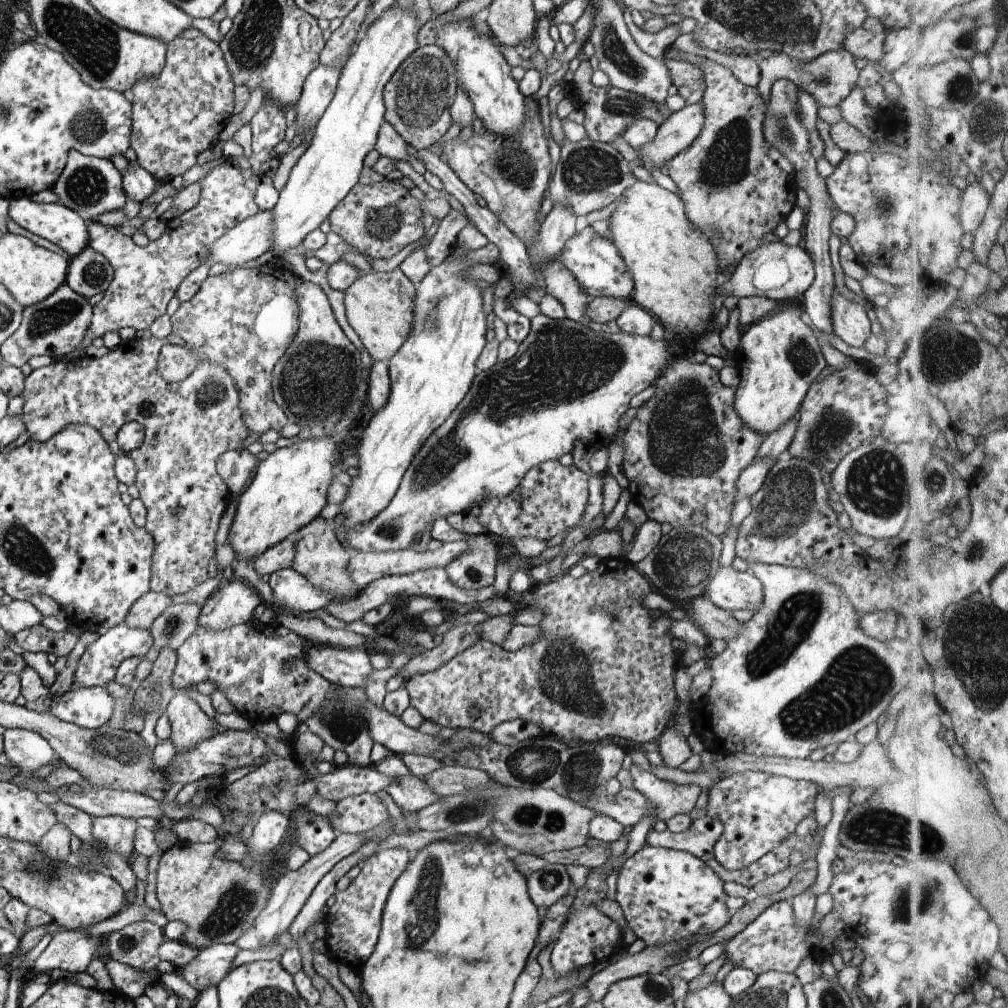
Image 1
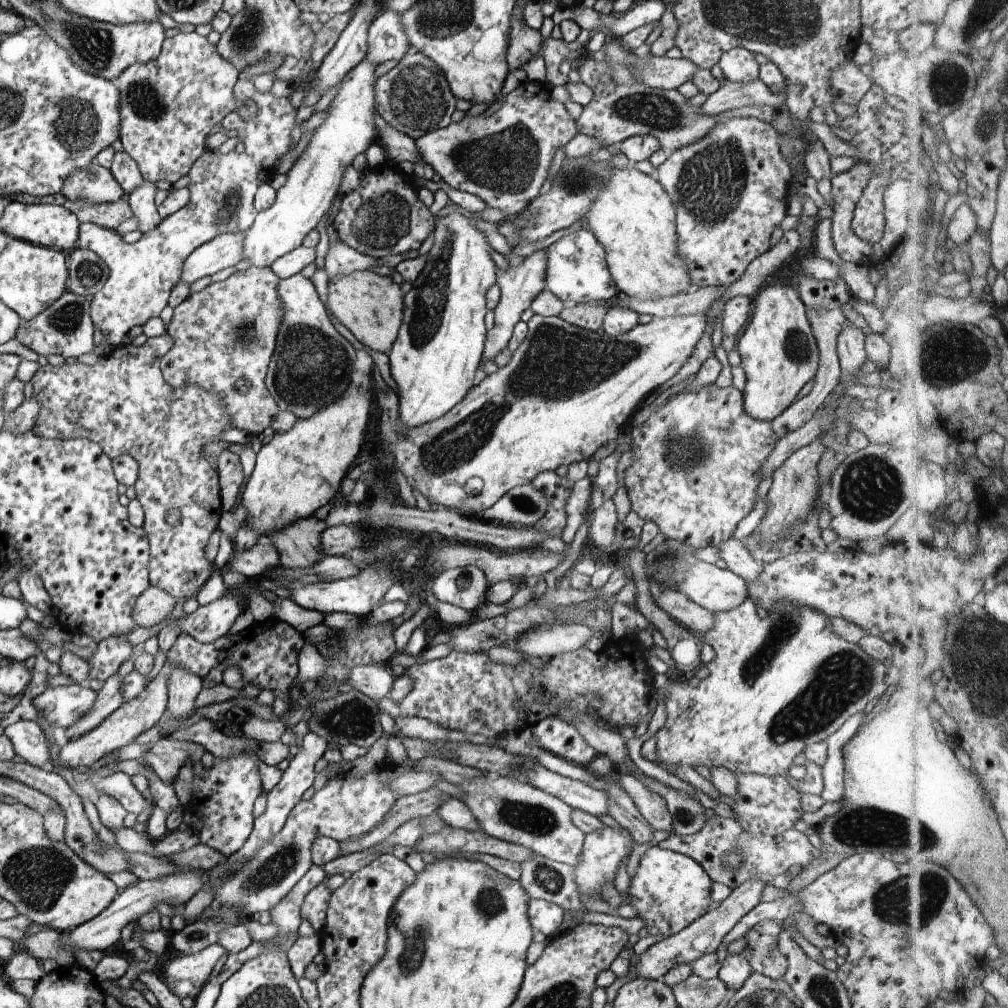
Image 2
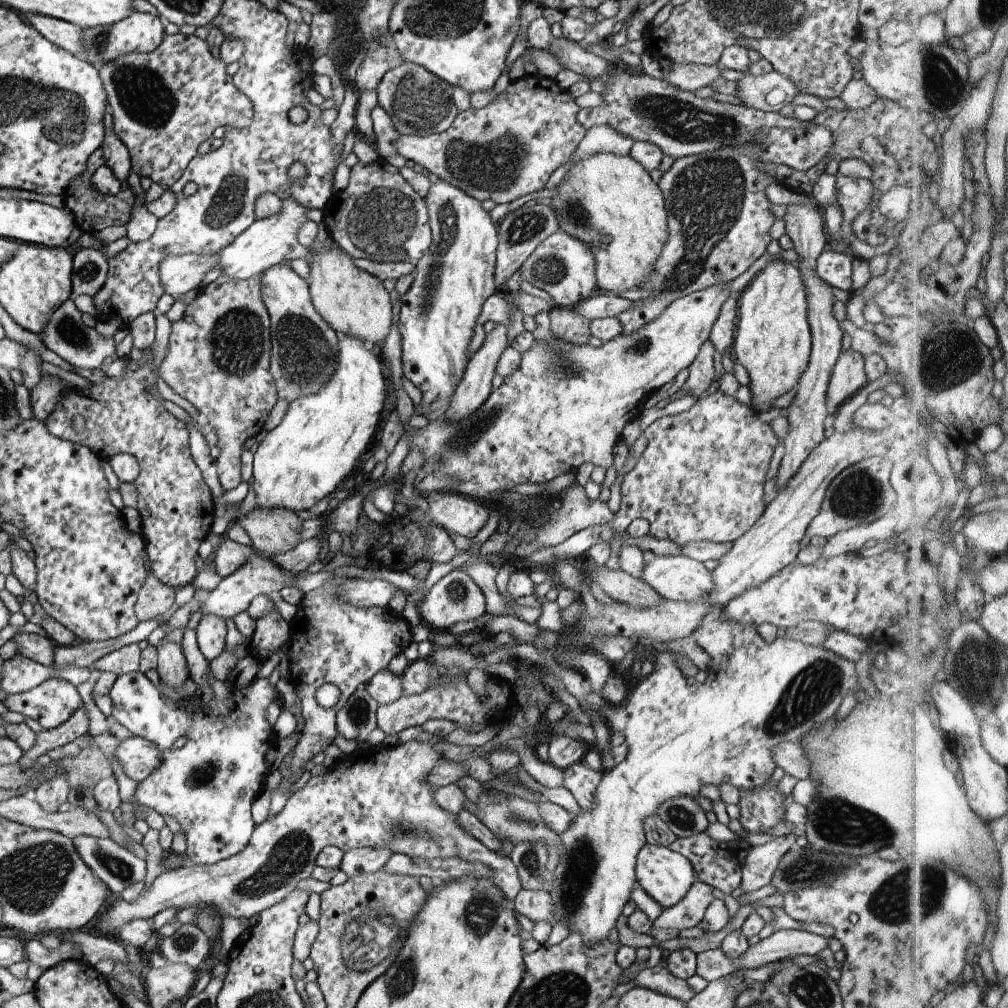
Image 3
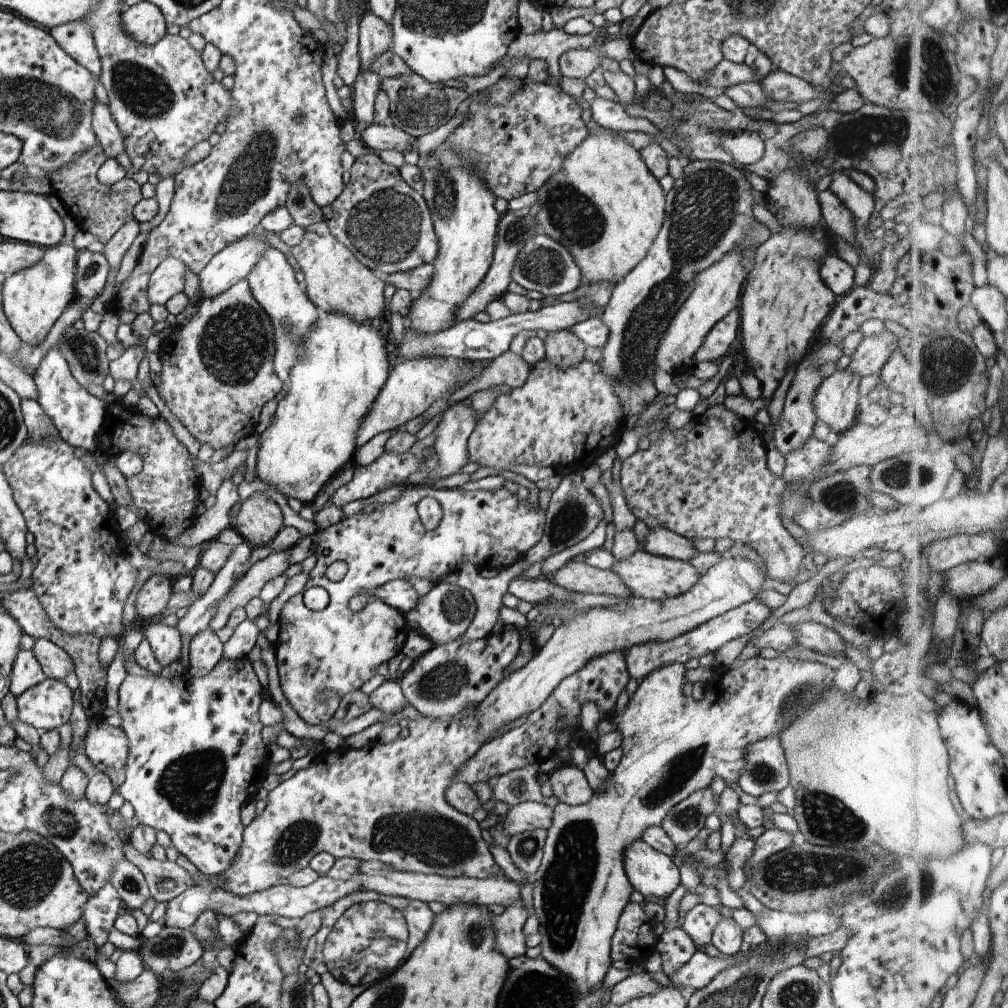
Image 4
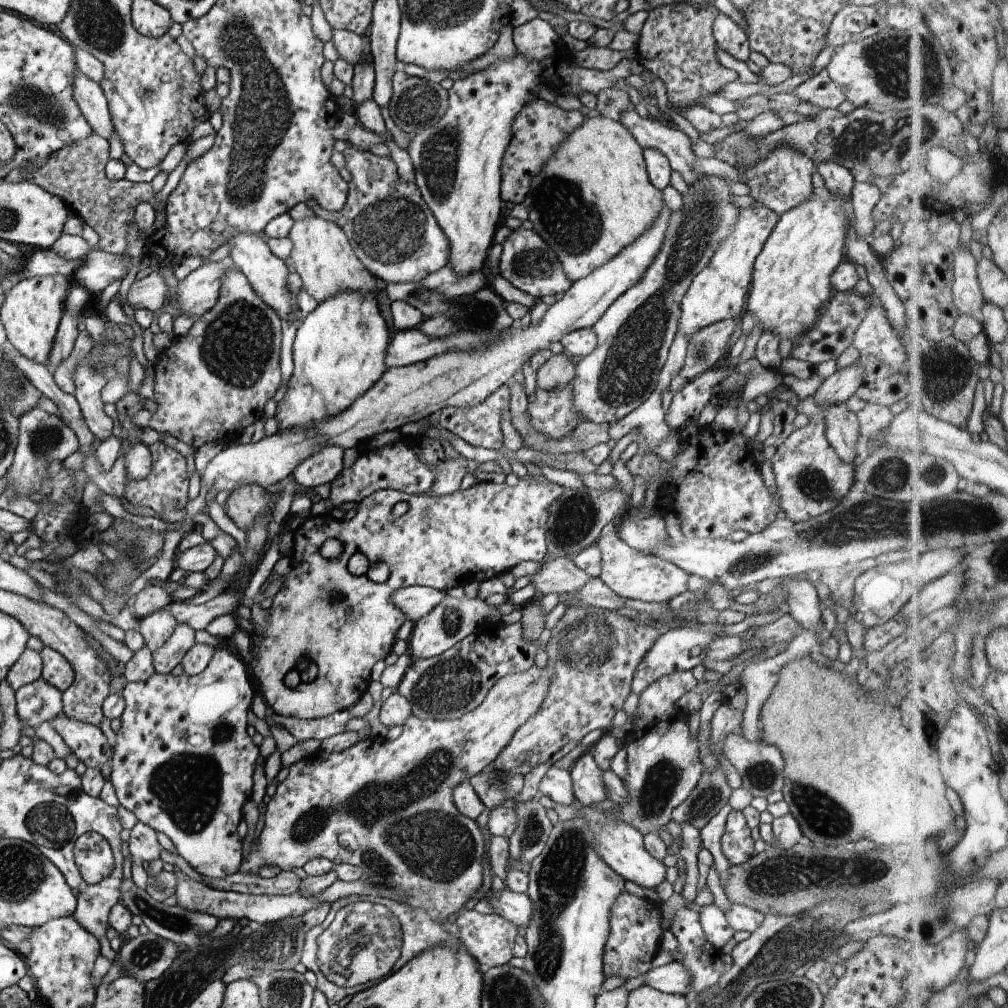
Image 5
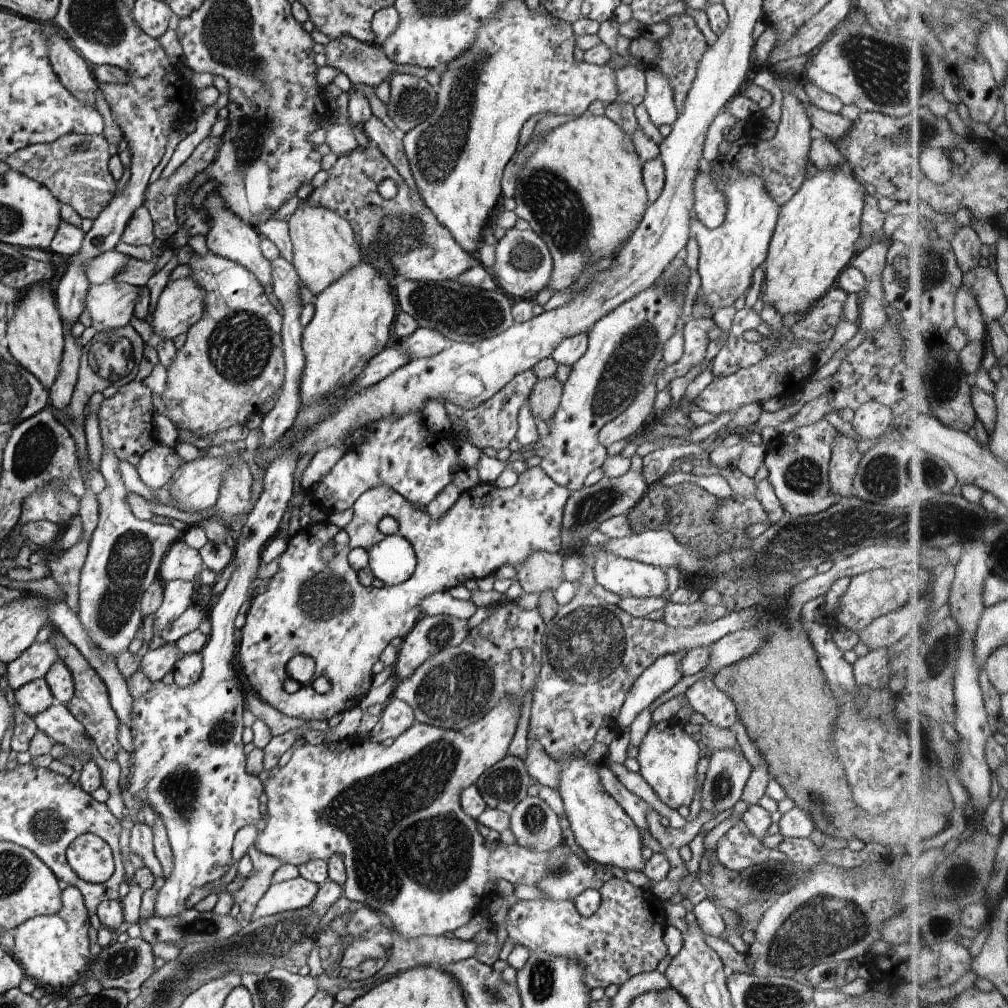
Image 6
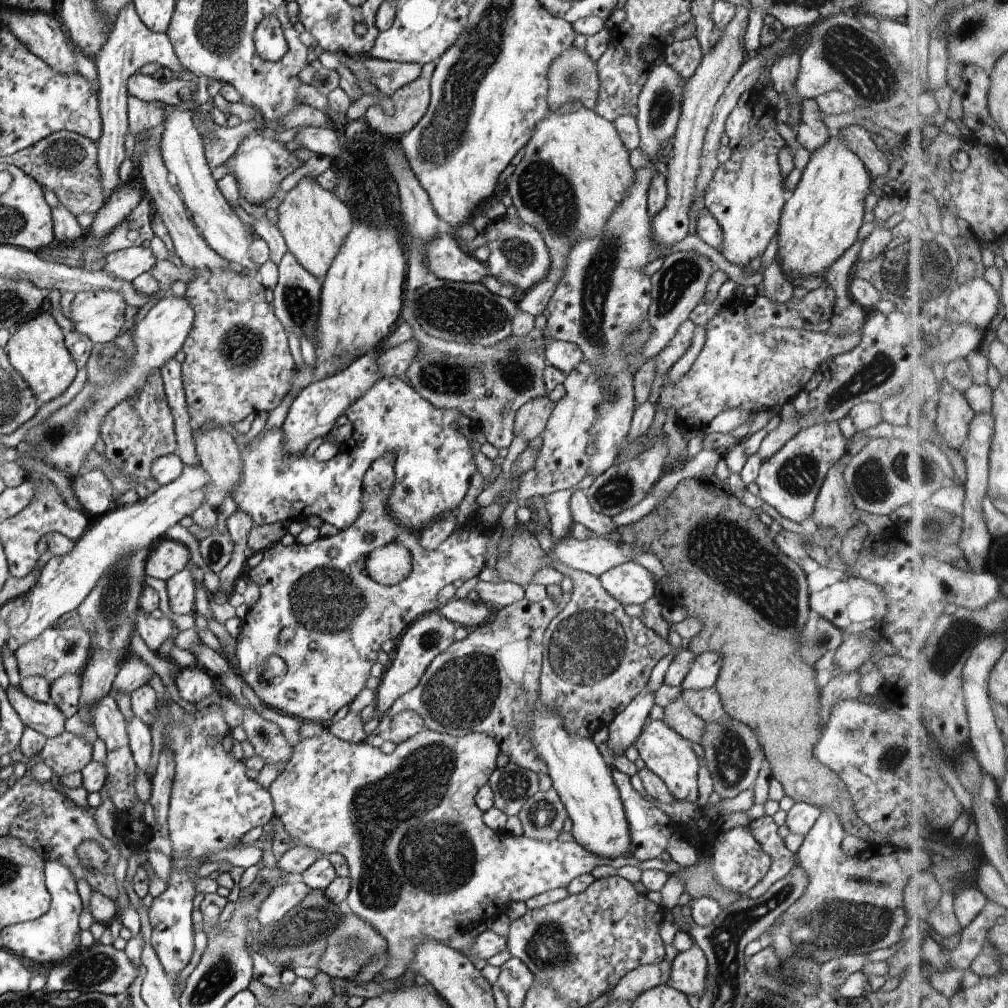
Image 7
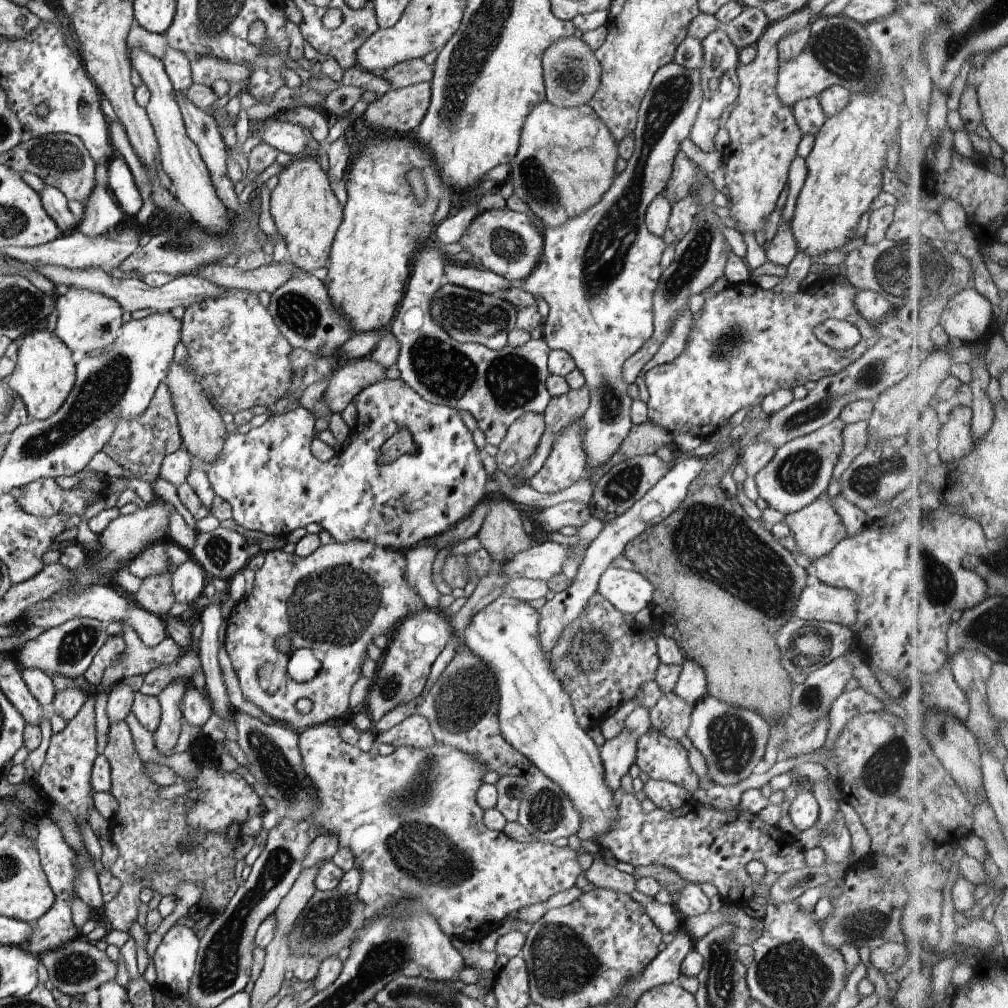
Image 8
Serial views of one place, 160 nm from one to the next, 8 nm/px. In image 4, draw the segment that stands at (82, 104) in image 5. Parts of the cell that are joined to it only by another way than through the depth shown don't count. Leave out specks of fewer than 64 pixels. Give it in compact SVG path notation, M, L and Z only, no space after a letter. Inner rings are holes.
M96 98L91 123L97 136L97 142L101 144L108 158L115 159L119 154L125 152L123 134L110 112L109 105Z

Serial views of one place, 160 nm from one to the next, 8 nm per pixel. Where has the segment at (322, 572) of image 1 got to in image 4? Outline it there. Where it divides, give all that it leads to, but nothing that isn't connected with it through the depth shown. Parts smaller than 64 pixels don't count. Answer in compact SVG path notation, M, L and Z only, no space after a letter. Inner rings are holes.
M254 493L240 507L232 527L254 548L269 544L280 534L284 517L273 499Z

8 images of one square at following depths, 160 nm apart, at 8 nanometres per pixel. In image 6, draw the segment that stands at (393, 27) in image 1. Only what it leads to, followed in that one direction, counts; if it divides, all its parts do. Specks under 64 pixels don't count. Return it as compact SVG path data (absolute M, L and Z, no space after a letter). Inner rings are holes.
M192 276L170 281L160 293L159 301L152 315L149 316L154 336L148 341L157 347L160 339L173 340L179 334L186 334L193 324L202 318L204 312L205 290L192 278Z

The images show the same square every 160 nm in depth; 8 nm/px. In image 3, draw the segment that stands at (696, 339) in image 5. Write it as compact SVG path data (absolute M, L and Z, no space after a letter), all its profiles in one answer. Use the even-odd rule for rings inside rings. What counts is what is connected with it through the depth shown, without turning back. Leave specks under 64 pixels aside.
M736 295L729 296L722 305L716 322L711 328L709 339L722 353L734 342L734 320L738 316L739 301Z

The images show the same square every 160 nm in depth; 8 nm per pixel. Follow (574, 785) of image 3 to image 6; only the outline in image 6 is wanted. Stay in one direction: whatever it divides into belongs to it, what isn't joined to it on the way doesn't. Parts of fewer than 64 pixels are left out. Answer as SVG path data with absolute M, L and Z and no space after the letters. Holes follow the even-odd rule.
M528 738L528 750L525 760L529 776L538 780L540 785L549 786L558 791L560 784L561 764L552 760L541 745Z

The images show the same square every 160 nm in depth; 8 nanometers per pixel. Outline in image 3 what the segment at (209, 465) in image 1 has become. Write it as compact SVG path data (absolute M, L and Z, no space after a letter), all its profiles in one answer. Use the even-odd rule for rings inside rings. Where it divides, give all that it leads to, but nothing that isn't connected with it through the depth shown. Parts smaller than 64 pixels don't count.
M148 348L145 363L139 365L129 357L125 361L125 373L122 378L105 376L102 382L89 383L85 389L79 389L66 382L68 392L60 397L54 410L43 420L52 436L67 441L75 441L81 445L89 445L100 460L109 460L120 453L135 456L140 472L133 482L138 491L137 509L142 517L142 537L150 562L150 570L160 582L171 586L174 590L190 585L198 570L196 556L198 548L210 533L214 515L214 501L210 489L206 485L200 469L192 455L188 443L188 426L166 410L158 398L150 395L149 390L158 392L155 383L158 380L157 372L152 366L155 361L155 352ZM74 416L82 416L87 421L87 428L79 434L72 428Z

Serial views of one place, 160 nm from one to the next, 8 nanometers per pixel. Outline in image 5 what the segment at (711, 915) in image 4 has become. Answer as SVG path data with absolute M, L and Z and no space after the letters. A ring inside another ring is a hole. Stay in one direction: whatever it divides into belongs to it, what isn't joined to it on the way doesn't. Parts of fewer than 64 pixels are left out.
M689 907L676 910L674 916L672 916L670 930L679 942L680 956L677 956L678 961L691 970L692 995L698 994L704 989L712 988L719 981L722 974L724 974L726 965L720 960L722 955L720 950L718 950L704 934L703 928L701 927L700 913Z

